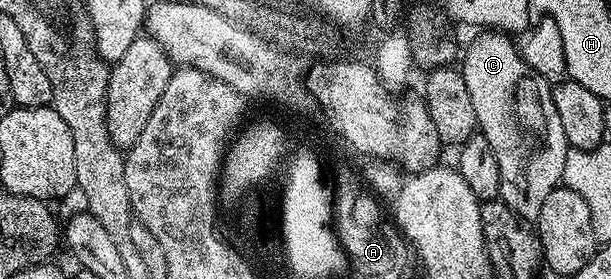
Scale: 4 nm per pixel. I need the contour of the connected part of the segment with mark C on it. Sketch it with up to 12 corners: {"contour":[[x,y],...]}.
{"contour":[[510,34],[461,65],[499,198],[535,221],[569,150],[553,87]]}

